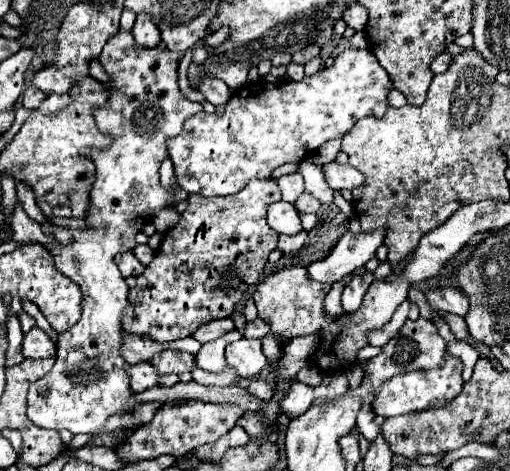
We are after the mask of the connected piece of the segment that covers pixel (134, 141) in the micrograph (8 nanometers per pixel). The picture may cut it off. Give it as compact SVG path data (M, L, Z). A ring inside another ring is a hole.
M120 30L108 44L104 46L104 52L98 58L110 78L114 80L114 86L120 88L120 92L110 92L110 100L104 108L94 108L96 124L102 132L108 132L114 136L114 144L108 148L96 148L96 150L84 150L82 154L90 156L96 164L96 182L90 192L90 216L86 218L88 230L70 230L62 226L44 226L44 232L52 232L56 236L56 244L48 248L48 252L56 260L56 268L68 276L72 282L76 282L84 296L84 310L72 328L58 334L56 342L56 364L54 368L36 380L28 392L28 418L40 426L40 428L52 428L52 430L70 430L72 434L92 434L102 436L106 420L114 414L130 412L138 406L134 400L136 392L130 386L130 376L124 370L126 360L120 354L122 348L122 312L132 306L128 300L128 286L114 264L114 256L118 252L132 250L136 246L134 236L138 234L140 226L146 224L152 218L152 212L164 204L164 188L160 186L160 162L166 158L166 138L180 134L180 128L184 120L196 112L202 110L200 102L190 102L182 96L178 82L176 82L176 68L180 58L174 51L158 50L158 48L132 48L132 32Z

